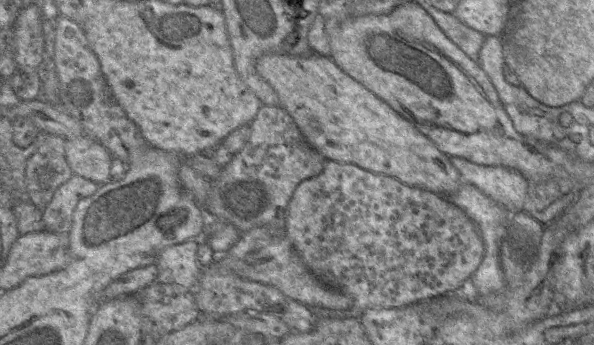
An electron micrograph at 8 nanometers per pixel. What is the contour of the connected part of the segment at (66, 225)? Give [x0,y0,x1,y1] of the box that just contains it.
[42,174,98,233]

